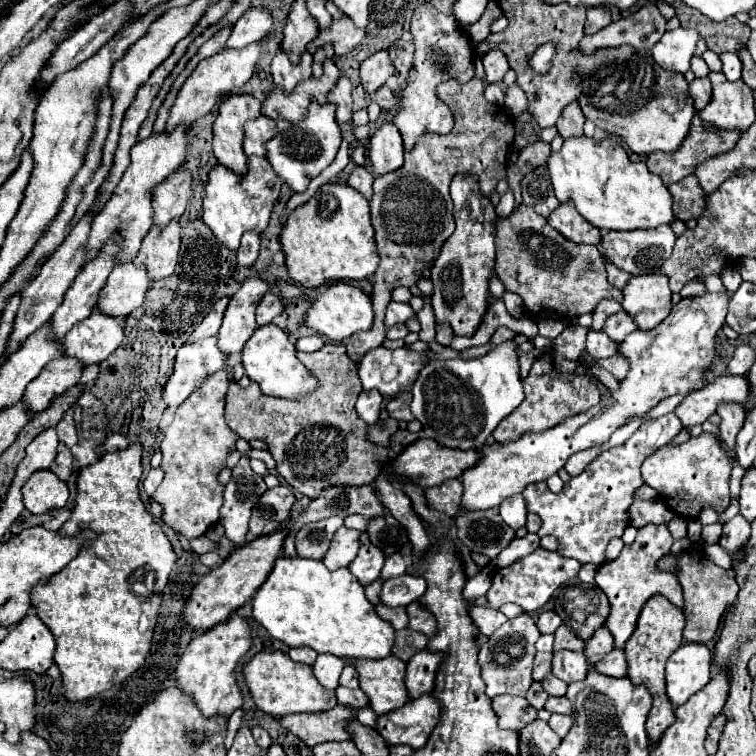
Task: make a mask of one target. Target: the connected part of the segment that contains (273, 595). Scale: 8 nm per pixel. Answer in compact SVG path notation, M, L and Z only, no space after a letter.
M279 556L269 578L253 596L253 618L289 648L309 646L317 654L333 654L341 660L379 660L389 656L395 644L395 630L379 618L349 568L327 570L319 560Z

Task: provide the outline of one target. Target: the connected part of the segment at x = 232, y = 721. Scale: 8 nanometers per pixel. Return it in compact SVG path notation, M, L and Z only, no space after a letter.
M241 708L235 710L229 718L227 736L225 737L225 749L229 748L233 744L233 740L236 736L236 733L241 725L243 720L243 711Z

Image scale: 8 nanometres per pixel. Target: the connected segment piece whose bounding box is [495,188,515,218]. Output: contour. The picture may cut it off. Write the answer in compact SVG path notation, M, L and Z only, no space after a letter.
M509 188L509 190L501 196L501 202L497 204L495 210L497 210L497 216L503 218L503 216L507 216L513 208L515 208L515 198L513 198L513 192L511 192L511 188Z

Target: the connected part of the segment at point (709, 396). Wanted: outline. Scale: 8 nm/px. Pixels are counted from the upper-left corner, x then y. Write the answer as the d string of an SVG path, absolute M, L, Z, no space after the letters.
M747 374L743 376L719 376L713 382L709 382L705 388L691 394L687 400L683 400L675 414L681 418L683 426L693 426L705 422L719 404L723 402L735 402L745 408L749 402L749 388Z

